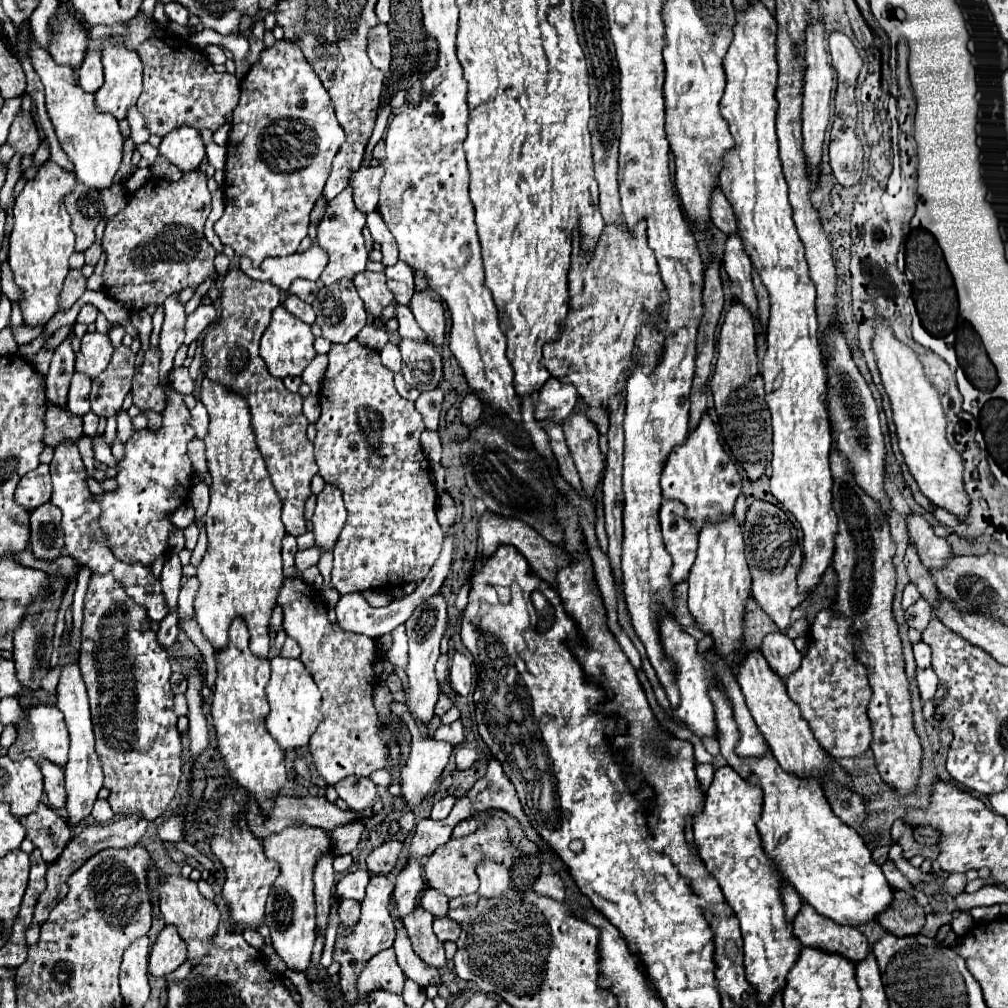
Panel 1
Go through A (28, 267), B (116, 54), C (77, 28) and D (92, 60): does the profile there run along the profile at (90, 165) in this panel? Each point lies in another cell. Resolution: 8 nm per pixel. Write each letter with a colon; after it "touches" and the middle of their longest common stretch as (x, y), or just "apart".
A: touches (75, 174)
B: touches (102, 112)
C: touches (58, 62)
D: touches (81, 86)

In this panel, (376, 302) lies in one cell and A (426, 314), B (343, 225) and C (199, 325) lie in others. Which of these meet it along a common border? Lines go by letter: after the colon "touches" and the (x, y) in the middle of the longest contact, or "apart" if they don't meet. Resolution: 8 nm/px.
A: apart
B: touches (359, 273)
C: apart

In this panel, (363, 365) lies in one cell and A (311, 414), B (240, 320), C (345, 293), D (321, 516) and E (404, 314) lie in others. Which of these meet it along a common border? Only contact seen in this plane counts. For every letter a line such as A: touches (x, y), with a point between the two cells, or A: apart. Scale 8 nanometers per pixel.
A: touches (320, 409)
B: touches (314, 457)
C: touches (344, 343)
D: touches (344, 507)
E: apart

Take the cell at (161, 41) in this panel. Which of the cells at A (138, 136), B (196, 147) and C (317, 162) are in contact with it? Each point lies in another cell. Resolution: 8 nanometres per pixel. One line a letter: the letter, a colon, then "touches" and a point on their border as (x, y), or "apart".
A: touches (143, 120)
B: touches (181, 126)
C: touches (239, 95)

